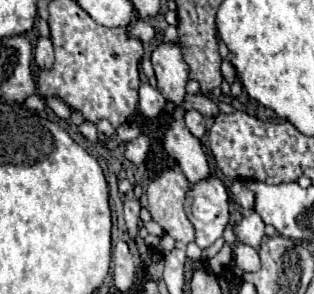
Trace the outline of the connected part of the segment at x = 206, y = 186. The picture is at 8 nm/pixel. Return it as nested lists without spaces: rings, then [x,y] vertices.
[[[210,176],[198,184],[192,184],[192,190],[186,196],[184,210],[188,220],[196,230],[196,244],[200,248],[212,246],[224,232],[228,224],[228,188],[222,180]]]

